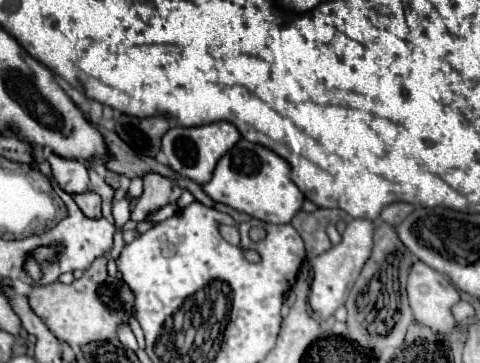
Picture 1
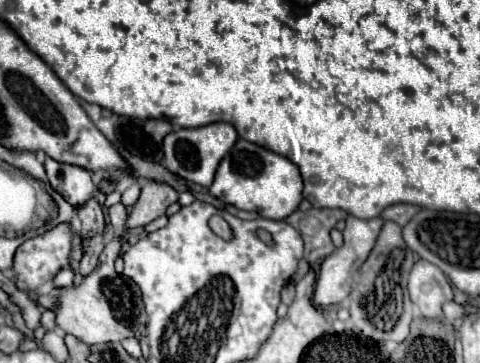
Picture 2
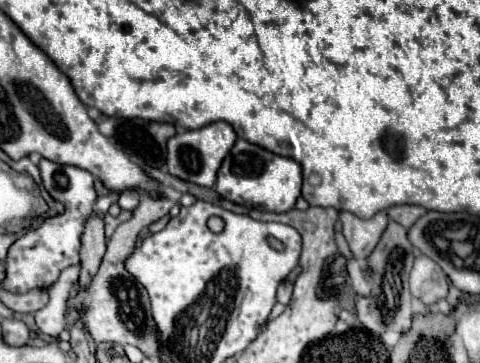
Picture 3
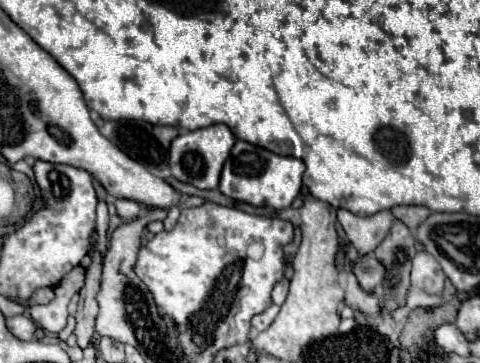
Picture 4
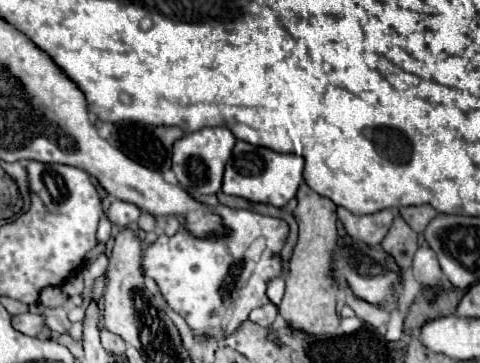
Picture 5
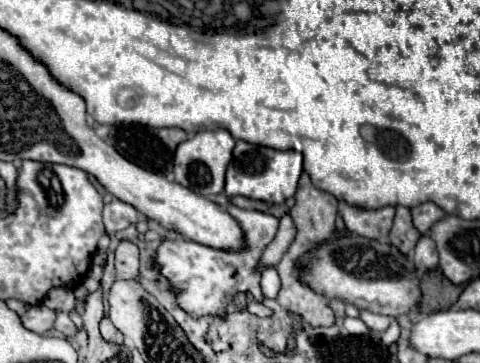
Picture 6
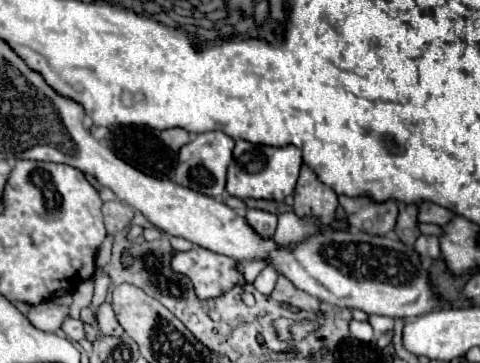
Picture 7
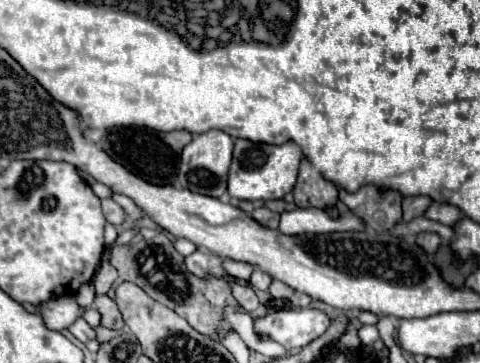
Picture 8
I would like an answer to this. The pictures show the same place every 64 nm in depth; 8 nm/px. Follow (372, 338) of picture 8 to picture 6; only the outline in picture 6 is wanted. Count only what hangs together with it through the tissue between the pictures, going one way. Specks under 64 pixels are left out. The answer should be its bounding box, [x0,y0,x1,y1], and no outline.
[344,318,370,336]

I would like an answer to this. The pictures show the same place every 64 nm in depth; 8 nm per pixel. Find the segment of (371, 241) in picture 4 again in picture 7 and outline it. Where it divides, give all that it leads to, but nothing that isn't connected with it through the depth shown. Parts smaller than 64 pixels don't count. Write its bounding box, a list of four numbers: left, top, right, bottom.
[340,196,398,236]

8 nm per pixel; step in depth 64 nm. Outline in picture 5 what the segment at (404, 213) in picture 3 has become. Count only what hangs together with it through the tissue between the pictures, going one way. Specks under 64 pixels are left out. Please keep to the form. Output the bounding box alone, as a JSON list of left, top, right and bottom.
[398,204,436,234]

